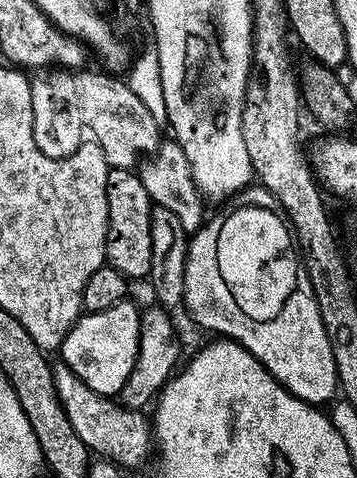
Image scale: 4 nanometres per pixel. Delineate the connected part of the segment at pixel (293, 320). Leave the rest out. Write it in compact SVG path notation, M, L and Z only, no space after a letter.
M283 289L283 301L275 301L279 317L271 317L271 325L255 325L255 321L247 321L240 306L237 309L207 309L207 313L199 313L197 327L215 331L214 334L245 346L291 394L317 407L328 404L336 396L338 377L332 341L325 331L320 305L315 307L315 317L311 317L311 309L307 309L314 299L315 293L299 297L299 289Z

